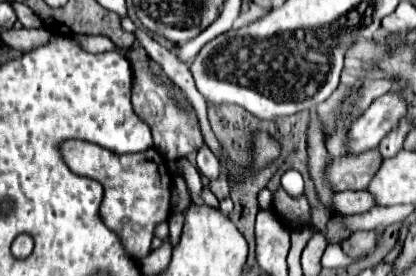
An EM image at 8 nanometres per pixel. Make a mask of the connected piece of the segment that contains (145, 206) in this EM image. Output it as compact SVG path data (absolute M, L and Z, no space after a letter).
M66 140L62 144L62 156L74 174L98 180L104 186L104 200L100 206L104 224L114 234L118 234L130 258L144 258L150 252L154 226L168 220L170 214L172 176L168 172L166 160L158 154L158 150L150 148L136 154L114 154L106 148L100 148L98 144L84 140Z

